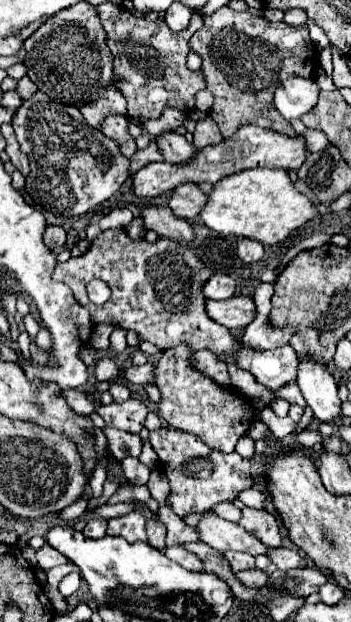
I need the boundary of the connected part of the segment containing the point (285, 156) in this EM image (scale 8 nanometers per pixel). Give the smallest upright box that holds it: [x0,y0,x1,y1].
[132,125,308,197]

